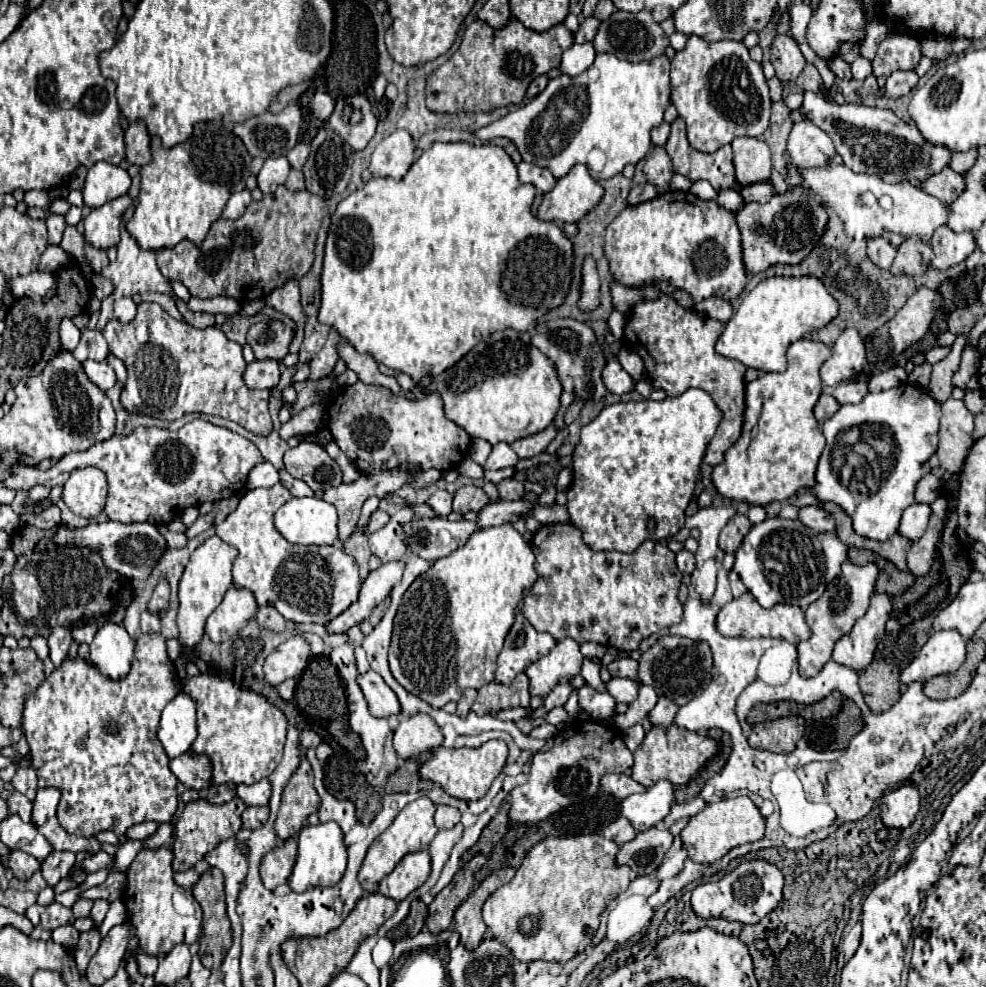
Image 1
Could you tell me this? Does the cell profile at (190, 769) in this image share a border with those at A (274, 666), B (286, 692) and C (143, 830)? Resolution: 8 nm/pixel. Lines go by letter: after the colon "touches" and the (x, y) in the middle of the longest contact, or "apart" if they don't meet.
A: apart
B: apart
C: apart

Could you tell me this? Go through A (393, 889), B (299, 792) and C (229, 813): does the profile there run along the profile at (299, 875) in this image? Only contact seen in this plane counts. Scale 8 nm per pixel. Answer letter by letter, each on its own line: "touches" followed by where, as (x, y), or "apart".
A: apart
B: touches (300, 829)
C: apart

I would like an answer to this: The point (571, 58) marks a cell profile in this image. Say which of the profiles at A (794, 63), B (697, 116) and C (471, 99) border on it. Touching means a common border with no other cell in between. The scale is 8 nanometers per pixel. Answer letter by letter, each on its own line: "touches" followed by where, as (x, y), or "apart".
A: apart
B: apart
C: touches (562, 54)

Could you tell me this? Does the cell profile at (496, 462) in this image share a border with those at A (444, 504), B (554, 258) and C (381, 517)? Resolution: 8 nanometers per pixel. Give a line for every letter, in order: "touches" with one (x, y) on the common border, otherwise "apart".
A: apart
B: apart
C: apart

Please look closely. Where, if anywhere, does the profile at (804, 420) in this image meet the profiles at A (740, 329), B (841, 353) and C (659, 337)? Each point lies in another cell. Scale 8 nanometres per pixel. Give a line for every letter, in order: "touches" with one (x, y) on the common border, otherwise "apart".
A: touches (785, 357)
B: touches (822, 365)
C: touches (741, 428)

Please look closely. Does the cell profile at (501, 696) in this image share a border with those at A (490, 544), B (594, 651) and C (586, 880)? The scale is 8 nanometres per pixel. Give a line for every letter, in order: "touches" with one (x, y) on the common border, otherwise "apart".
A: touches (485, 684)
B: apart
C: apart

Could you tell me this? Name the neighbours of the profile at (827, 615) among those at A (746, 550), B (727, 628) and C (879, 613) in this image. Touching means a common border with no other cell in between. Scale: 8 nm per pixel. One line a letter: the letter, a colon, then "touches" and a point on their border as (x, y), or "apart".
A: touches (827, 585)
B: touches (809, 627)
C: touches (852, 625)

